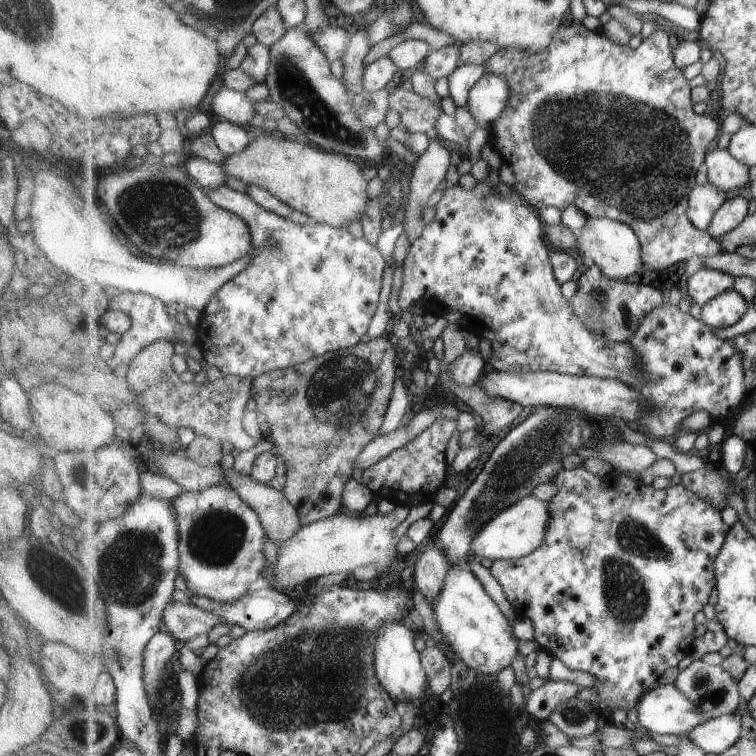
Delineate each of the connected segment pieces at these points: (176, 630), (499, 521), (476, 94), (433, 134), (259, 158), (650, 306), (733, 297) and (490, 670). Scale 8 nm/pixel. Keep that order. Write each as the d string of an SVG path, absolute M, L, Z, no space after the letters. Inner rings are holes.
M182 602L170 603L163 620L165 629L170 631L181 645L198 634L209 634L215 626L224 621L217 614Z
M535 495L523 498L518 504L499 513L477 534L473 542L476 556L503 564L523 559L536 552L547 539L551 527L551 504Z
M486 73L470 93L470 112L478 126L492 131L493 124L509 109L514 95L508 78Z
M398 86L391 92L391 108L401 114L406 132L423 132L432 139L439 137L435 126L444 112L430 99L424 98L415 90L408 91Z
M274 133L258 137L244 152L226 157L228 176L239 178L248 185L267 188L280 200L319 223L348 229L352 222L358 221L360 226L371 205L368 192L370 181L360 164L346 159L345 154L312 148Z
M596 264L589 265L588 270L577 280L577 286L577 293L570 299L575 311L590 328L612 343L630 341L636 336L644 319L666 305L666 296L662 290L651 285L611 279Z
M734 289L723 292L703 307L703 320L714 328L726 328L738 324L750 310L748 300Z
M454 565L447 576L447 583L434 605L440 626L451 648L460 656L461 663L480 674L500 674L512 666L520 654L520 639L510 618L500 604L486 592L478 576L465 565Z

